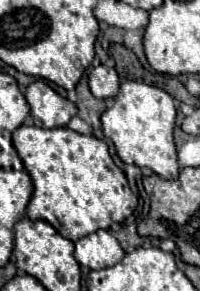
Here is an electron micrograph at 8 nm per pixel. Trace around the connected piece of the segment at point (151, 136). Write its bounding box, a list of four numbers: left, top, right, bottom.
[101,81,181,179]

